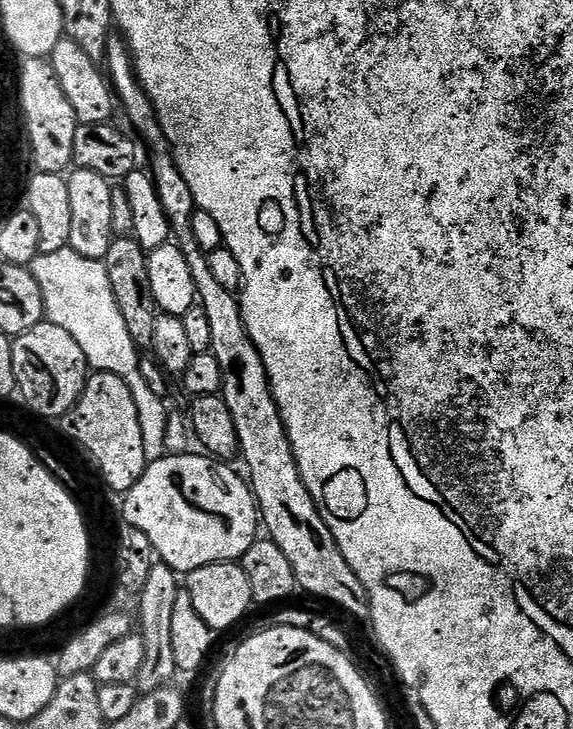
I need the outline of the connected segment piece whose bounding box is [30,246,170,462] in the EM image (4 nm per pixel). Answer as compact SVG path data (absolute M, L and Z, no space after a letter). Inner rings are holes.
M71 246L53 252L41 252L32 259L32 277L38 282L44 299L44 315L47 323L62 326L88 359L89 369L118 374L130 386L134 394L134 406L138 406L138 422L142 426L142 446L148 461L160 460L166 455L166 430L170 413L165 397L154 394L140 369L142 352L127 330L122 310L119 309L111 288L105 265L98 260L82 258Z

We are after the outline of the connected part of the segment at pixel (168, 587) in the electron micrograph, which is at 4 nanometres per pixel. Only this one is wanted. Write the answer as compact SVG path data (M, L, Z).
M156 562L150 570L146 579L146 586L138 595L140 601L140 620L138 616L138 631L140 637L146 642L146 659L142 662L142 670L138 674L135 686L141 693L153 692L159 688L171 685L175 676L178 676L176 659L174 658L174 637L173 637L173 619L174 602L178 602L178 594L182 590L182 580L176 571L170 565L163 562Z

